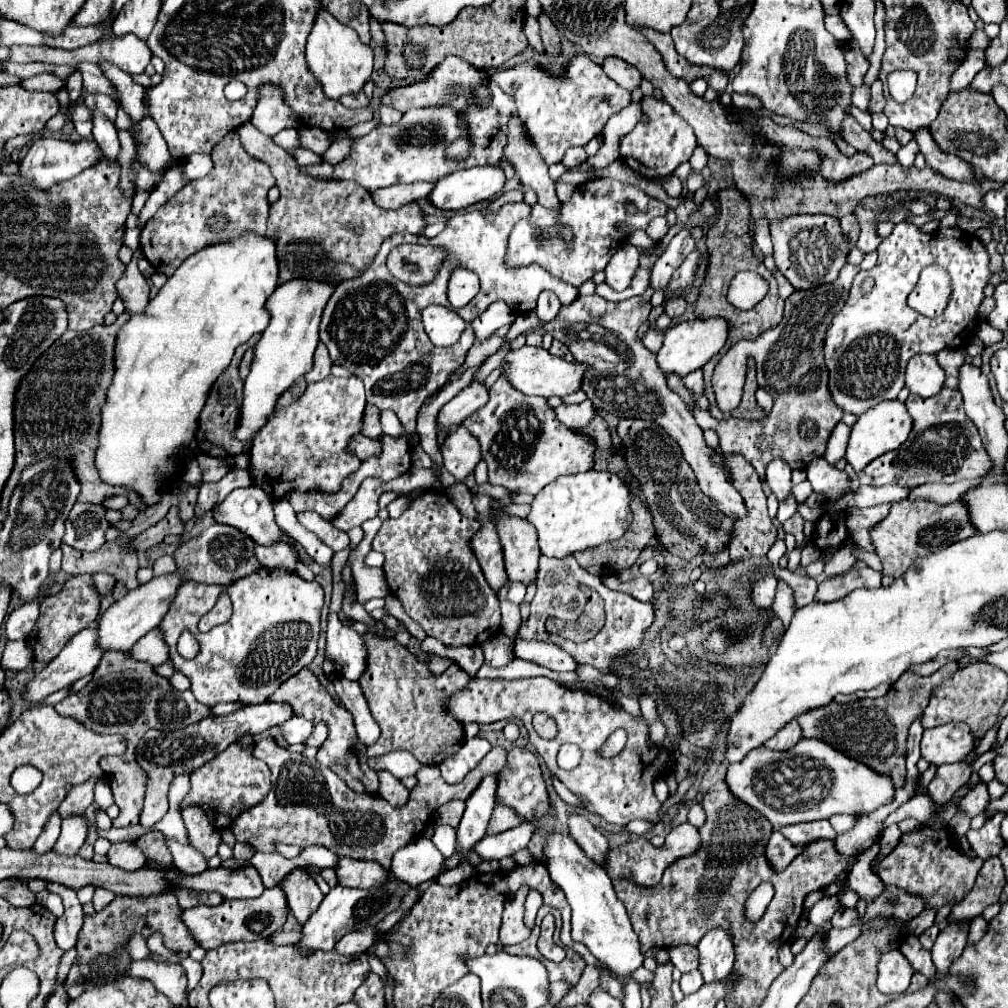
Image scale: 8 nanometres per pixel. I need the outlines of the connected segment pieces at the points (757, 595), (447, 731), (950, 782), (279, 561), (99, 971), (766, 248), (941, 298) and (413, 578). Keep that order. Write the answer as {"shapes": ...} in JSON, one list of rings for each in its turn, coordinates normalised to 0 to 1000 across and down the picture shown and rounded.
{"shapes":[[[[763,568],[757,574],[749,576],[747,584],[745,584],[745,598],[749,602],[765,602],[769,582],[771,582],[771,572],[767,568]]],[[[372,616],[360,630],[364,638],[364,666],[358,670],[358,684],[370,713],[378,721],[378,731],[364,743],[364,749],[372,751],[388,745],[406,745],[420,759],[436,759],[459,739],[459,719],[443,705],[443,693],[459,686],[467,672],[455,660],[447,660],[441,668],[441,688],[438,688],[434,672],[426,668],[426,662],[410,652],[404,642],[384,632],[382,624],[380,616]]],[[[955,756],[932,760],[928,773],[920,779],[920,789],[928,797],[938,799],[947,789],[947,785],[959,777],[964,766],[963,759]]],[[[273,539],[271,543],[259,543],[259,541],[255,541],[253,547],[255,547],[255,553],[261,555],[263,563],[287,564],[287,566],[295,564],[297,551],[295,551],[295,547],[287,539]]],[[[162,886],[154,890],[114,890],[110,898],[106,898],[102,904],[94,908],[84,908],[82,920],[76,930],[76,947],[80,957],[80,969],[90,971],[94,975],[104,973],[106,969],[122,967],[128,961],[130,951],[122,943],[122,936],[132,926],[138,926],[142,930],[150,928],[152,924],[160,924],[164,938],[170,943],[182,943],[188,945],[189,941],[197,939],[191,936],[189,926],[186,924],[186,918],[178,908],[182,902],[176,896],[176,890],[172,886]]],[[[755,217],[749,221],[749,245],[761,255],[761,253],[767,253],[767,241],[765,241],[765,235],[763,235],[763,219],[761,217]]],[[[920,265],[900,301],[904,307],[920,314],[930,314],[941,297],[941,273],[934,265]]],[[[424,487],[418,493],[412,493],[398,513],[382,515],[376,529],[370,535],[370,547],[378,547],[382,551],[380,566],[386,584],[398,594],[404,610],[414,620],[418,620],[426,632],[434,632],[443,642],[479,638],[485,632],[493,630],[497,624],[495,594],[491,586],[483,580],[475,564],[475,559],[471,557],[471,553],[467,553],[465,535],[473,529],[473,525],[475,517],[457,511],[443,491]]]]}

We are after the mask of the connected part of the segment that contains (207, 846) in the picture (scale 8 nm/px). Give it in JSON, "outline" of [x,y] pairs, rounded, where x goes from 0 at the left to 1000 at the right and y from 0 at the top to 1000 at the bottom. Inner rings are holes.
{"outline":[[[195,799],[191,801],[184,801],[180,805],[184,820],[188,824],[188,832],[189,838],[199,844],[203,850],[211,850],[215,846],[215,838],[219,836],[219,826],[209,818],[209,814],[205,813],[203,805]]]}

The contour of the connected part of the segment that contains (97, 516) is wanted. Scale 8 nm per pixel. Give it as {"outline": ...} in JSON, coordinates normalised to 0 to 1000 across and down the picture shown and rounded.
{"outline":[[[74,499],[66,517],[64,517],[64,533],[63,539],[78,545],[78,547],[96,547],[104,539],[104,527],[110,519],[104,513],[102,501],[90,499]]]}

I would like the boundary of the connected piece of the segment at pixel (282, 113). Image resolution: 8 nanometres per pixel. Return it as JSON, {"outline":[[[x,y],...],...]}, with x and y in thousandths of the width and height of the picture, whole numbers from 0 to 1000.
{"outline":[[[261,86],[257,102],[251,110],[249,122],[263,132],[263,134],[275,134],[283,126],[297,126],[297,116],[281,102],[281,96],[277,94],[275,86]]]}

